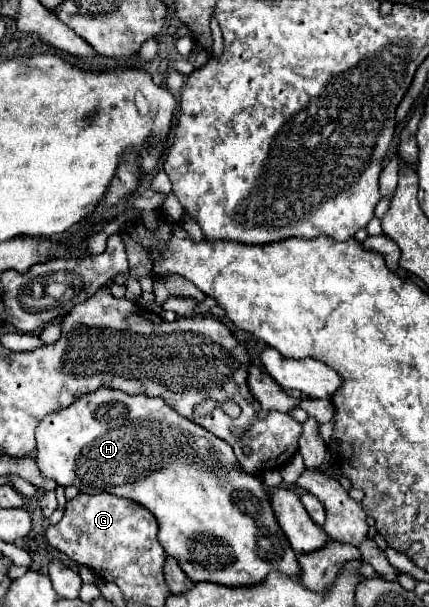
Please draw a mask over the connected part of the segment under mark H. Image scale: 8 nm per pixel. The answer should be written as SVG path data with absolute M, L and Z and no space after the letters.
M99 389L99 391L93 391L89 395L83 395L81 399L75 399L69 407L61 409L61 411L53 411L49 413L39 425L37 425L37 467L41 471L41 477L43 479L53 479L57 485L75 485L81 493L89 493L89 495L95 495L95 493L111 493L111 495L119 495L119 497L127 497L127 499L133 499L137 503L141 503L145 509L149 509L155 519L159 521L159 543L165 547L165 551L179 561L181 569L195 581L207 581L207 583L217 583L217 585L227 585L227 587L253 587L253 585L259 585L265 581L265 577L271 573L271 571L277 571L277 573L285 573L293 579L299 579L301 577L301 567L299 567L299 561L297 561L297 553L293 551L293 547L289 545L283 529L279 527L277 523L277 517L273 513L273 507L271 507L271 497L269 493L265 491L263 483L255 477L255 475L249 475L241 469L235 453L233 453L233 447L229 443L225 443L223 439L219 437L213 437L213 433L209 433L207 429L203 429L201 425L181 417L177 411L173 411L163 399L159 397L147 397L147 395L127 395L127 393L121 393L121 391L113 391L113 389Z

